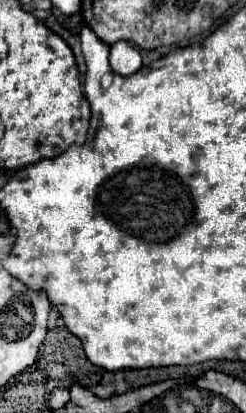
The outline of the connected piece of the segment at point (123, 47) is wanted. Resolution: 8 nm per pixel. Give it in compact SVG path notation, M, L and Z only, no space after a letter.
M117 42L111 46L109 64L111 64L111 70L121 76L131 76L143 66L141 54L135 48L131 48L127 42Z

